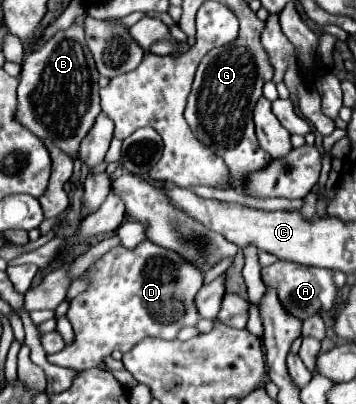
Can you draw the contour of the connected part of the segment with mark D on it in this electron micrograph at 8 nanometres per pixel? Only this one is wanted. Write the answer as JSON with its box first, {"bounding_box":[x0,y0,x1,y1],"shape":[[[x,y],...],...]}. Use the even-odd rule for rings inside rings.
{"bounding_box":[48,241,204,371],"shape":[[[150,241],[134,249],[114,247],[90,269],[90,289],[70,301],[68,321],[74,327],[74,343],[56,355],[48,355],[52,365],[84,371],[104,363],[112,351],[128,353],[140,339],[176,339],[178,331],[196,325],[198,313],[194,297],[204,283],[204,275],[174,251],[164,251]]]}

